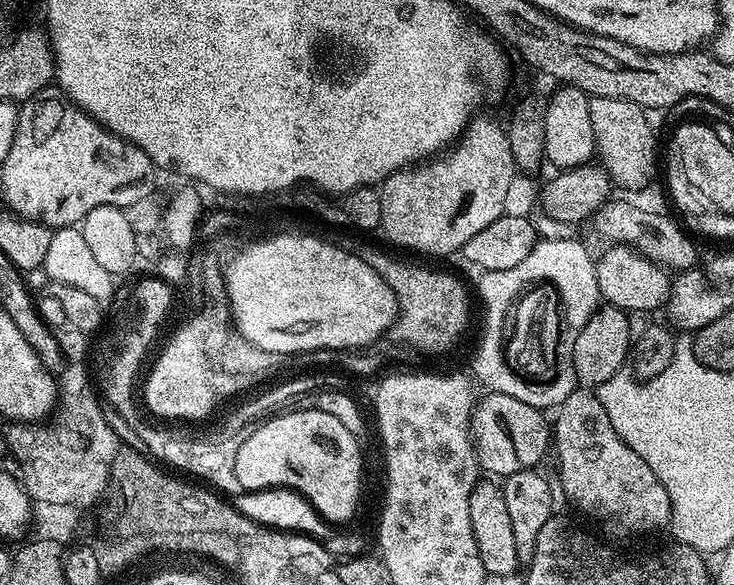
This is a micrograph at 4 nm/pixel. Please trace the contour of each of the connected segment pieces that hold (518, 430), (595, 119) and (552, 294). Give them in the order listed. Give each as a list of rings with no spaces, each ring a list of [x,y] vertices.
[[[496,392],[483,395],[472,412],[472,439],[481,469],[496,478],[535,469],[552,444],[552,428],[544,416],[541,409],[512,396]]]
[[[594,96],[590,99],[590,123],[594,126],[596,156],[617,189],[629,188],[636,192],[656,176],[656,136],[652,133],[648,116],[645,109],[622,98]]]
[[[542,282],[526,290],[516,302],[505,343],[509,368],[534,384],[551,381],[555,375],[557,338],[561,327],[559,296],[555,285]]]

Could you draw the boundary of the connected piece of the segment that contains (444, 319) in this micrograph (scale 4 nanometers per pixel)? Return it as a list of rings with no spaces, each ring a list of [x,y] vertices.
[[[357,247],[355,254],[382,277],[396,296],[396,320],[390,336],[397,345],[409,344],[420,352],[444,352],[455,346],[468,324],[468,292],[458,277],[436,268],[419,268],[416,264],[388,260],[386,253],[375,252],[372,248]]]

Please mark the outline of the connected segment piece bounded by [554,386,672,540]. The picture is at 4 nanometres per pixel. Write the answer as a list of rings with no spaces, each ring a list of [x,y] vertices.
[[[577,386],[555,409],[554,452],[560,467],[560,488],[580,512],[593,516],[600,528],[616,540],[667,529],[672,518],[670,498],[654,470],[622,442],[602,406],[599,395]]]

